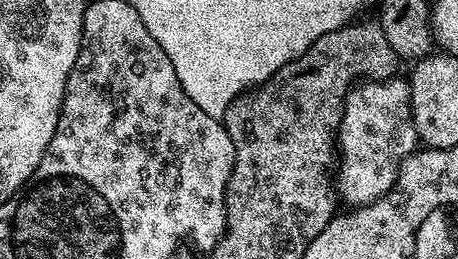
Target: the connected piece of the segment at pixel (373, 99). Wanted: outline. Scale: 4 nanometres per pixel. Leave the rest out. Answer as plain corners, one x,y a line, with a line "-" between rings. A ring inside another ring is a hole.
400,76
364,80
349,89
344,100
344,114
340,117
338,131
338,166
340,171
334,174
334,190
345,207
365,206
382,195
387,194
400,174
400,165
418,149
418,139
410,104
410,88

